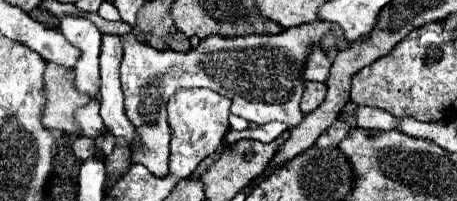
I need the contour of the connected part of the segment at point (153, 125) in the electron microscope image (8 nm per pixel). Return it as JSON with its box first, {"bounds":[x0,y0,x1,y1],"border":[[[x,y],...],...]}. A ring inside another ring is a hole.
{"bounds":[120,20,346,178],"border":[[[320,20],[284,30],[274,36],[208,36],[188,52],[156,50],[144,42],[138,42],[134,34],[124,34],[124,58],[120,64],[124,108],[132,126],[138,126],[136,134],[144,146],[144,150],[132,150],[132,162],[144,164],[154,176],[162,178],[168,174],[170,128],[166,102],[182,86],[208,86],[210,90],[228,96],[232,100],[232,112],[248,122],[268,124],[280,120],[290,128],[298,126],[298,122],[302,122],[298,104],[304,92],[304,66],[310,50],[320,46],[322,38],[328,34],[338,36],[338,50],[346,48],[340,26]]]}

